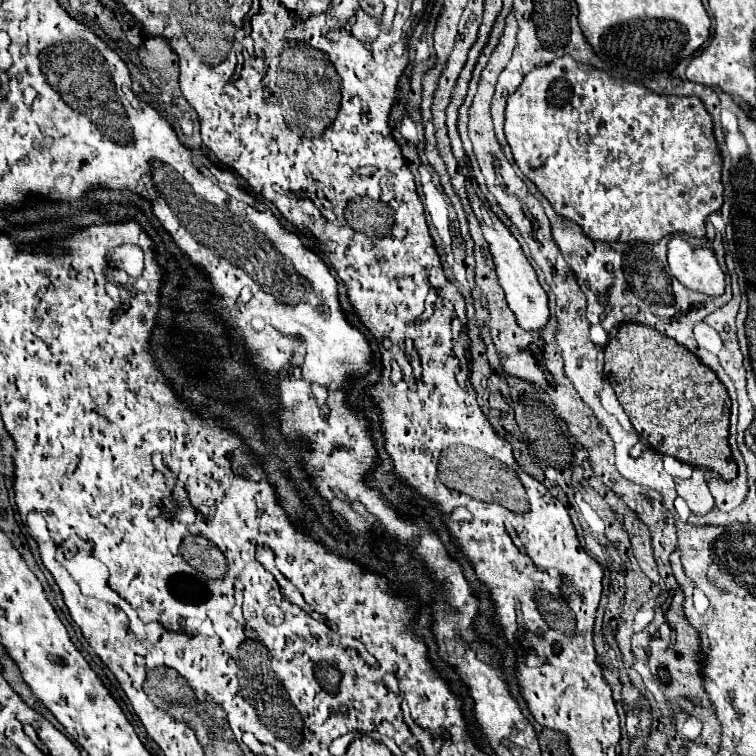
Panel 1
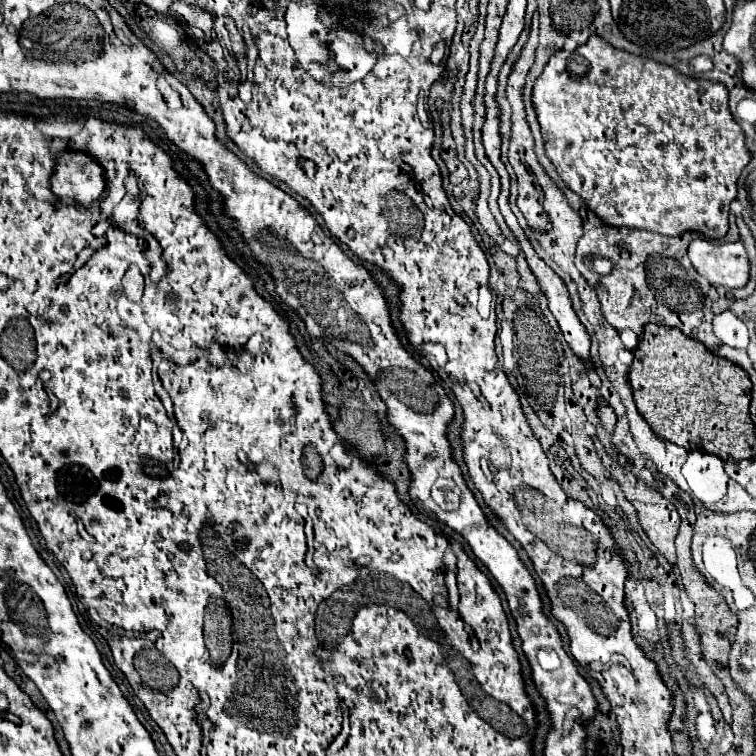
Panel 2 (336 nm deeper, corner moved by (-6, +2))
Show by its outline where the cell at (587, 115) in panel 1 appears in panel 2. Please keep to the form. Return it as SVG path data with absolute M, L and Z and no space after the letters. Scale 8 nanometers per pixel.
M594 35L590 41L584 45L578 45L574 51L558 51L550 61L546 63L542 75L538 77L534 85L534 95L532 103L542 127L542 137L546 145L546 155L552 159L556 165L558 175L564 179L564 183L574 189L582 197L582 201L588 205L590 211L594 211L602 221L614 225L614 227L636 227L636 229L646 229L654 231L660 235L680 235L686 231L698 231L706 235L708 239L722 239L728 231L728 205L730 201L736 199L738 193L738 177L740 171L750 163L752 155L746 147L746 135L742 127L734 121L730 109L728 109L728 89L722 83L716 81L706 81L706 79L694 79L682 75L678 69L658 63L650 57L640 57L634 53L628 53L624 49L618 49L604 41L602 37Z

